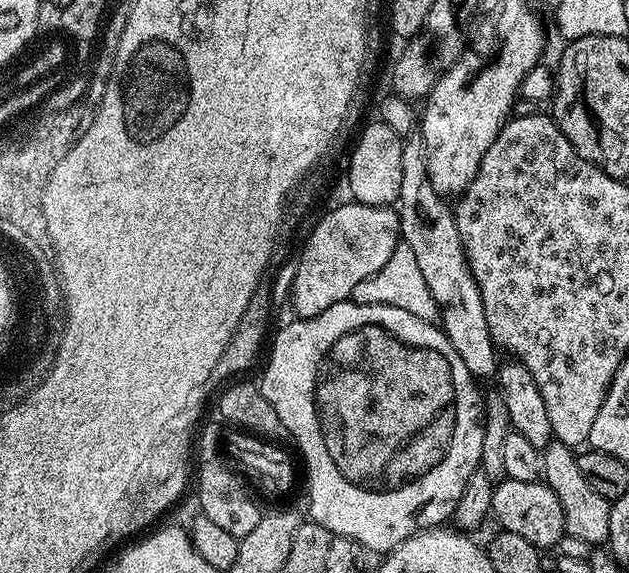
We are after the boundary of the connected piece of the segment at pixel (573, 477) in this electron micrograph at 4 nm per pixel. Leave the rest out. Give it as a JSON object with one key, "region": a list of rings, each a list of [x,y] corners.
{"region":[[[552,441],[544,447],[541,455],[541,473],[546,486],[549,486],[559,496],[559,504],[563,506],[563,520],[565,521],[565,532],[571,536],[579,536],[590,548],[600,547],[608,543],[609,529],[611,528],[611,503],[583,477],[579,472],[577,454],[574,447],[559,441]]]}

